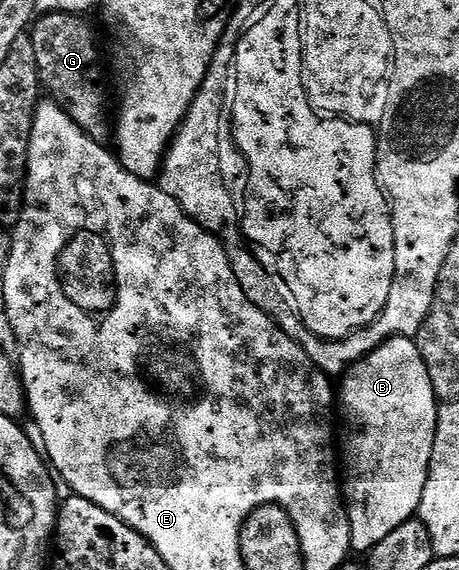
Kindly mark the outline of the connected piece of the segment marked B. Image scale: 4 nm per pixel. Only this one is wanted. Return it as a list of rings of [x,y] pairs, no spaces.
[[[391,336],[383,340],[366,358],[357,360],[339,381],[338,412],[340,408],[344,429],[338,432],[338,452],[342,457],[342,491],[352,531],[352,548],[356,552],[371,552],[390,530],[398,530],[402,522],[419,513],[430,454],[434,450],[437,407],[426,362],[422,362],[422,354],[411,336]]]

